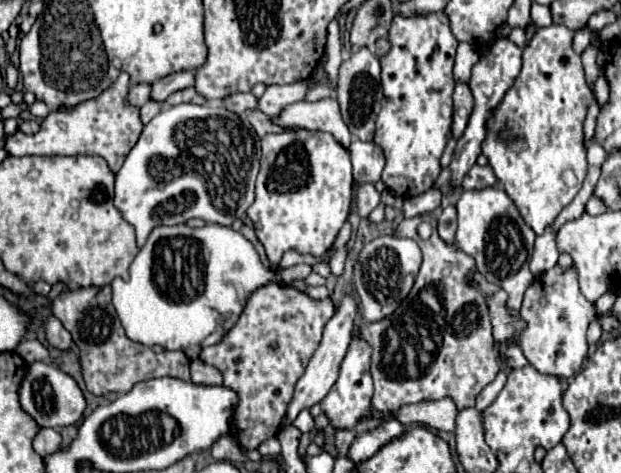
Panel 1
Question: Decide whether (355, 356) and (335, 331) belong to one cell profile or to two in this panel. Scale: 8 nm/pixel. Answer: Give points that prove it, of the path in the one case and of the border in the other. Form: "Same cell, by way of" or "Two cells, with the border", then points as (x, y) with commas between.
Two cells, with the border (319, 404), (326, 397), (336, 379), (338, 379), (340, 363), (342, 363), (342, 359), (346, 355), (347, 346), (350, 344), (353, 332), (357, 328)

